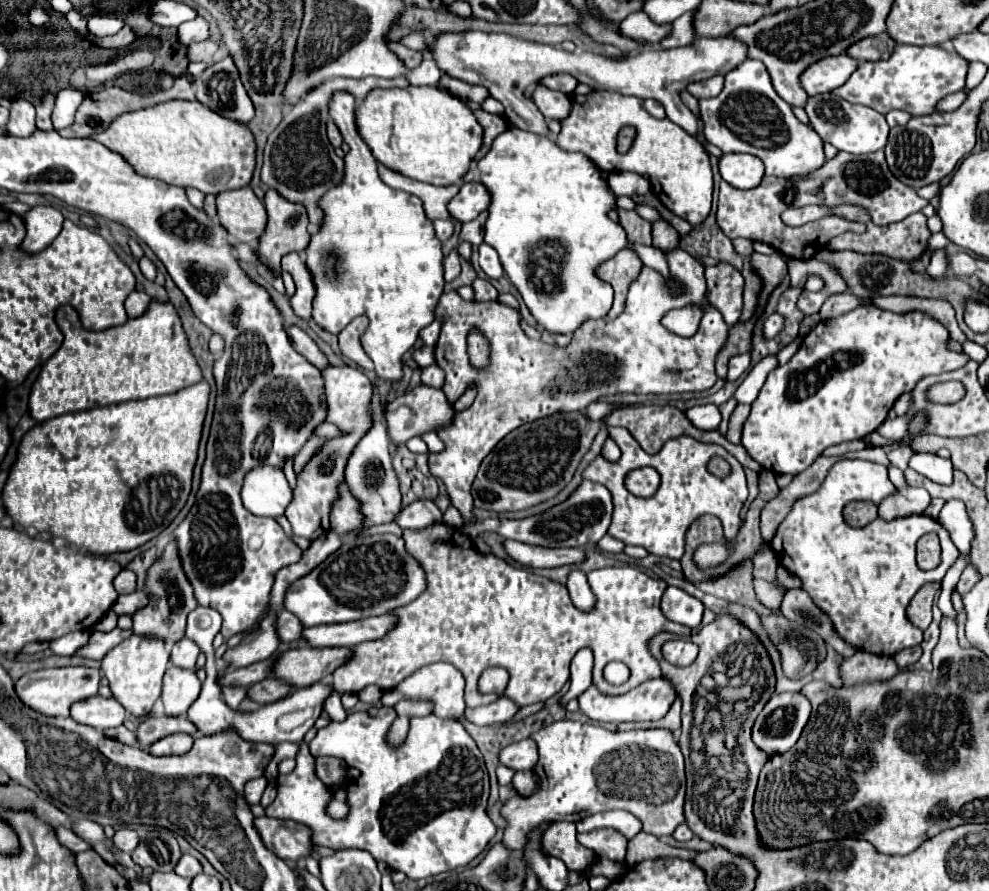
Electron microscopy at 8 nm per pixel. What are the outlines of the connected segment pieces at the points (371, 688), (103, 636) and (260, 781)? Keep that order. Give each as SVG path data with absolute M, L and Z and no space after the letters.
M368 685L366 689L362 689L362 691L358 693L358 697L360 697L360 701L364 701L364 703L376 705L376 703L380 701L382 693L384 693L384 691L382 691L378 685Z
M118 627L110 633L92 633L90 645L78 651L78 655L88 657L88 659L102 659L110 649L114 649L114 645L120 645L130 635L132 635L132 629L118 629Z
M258 777L254 781L248 781L246 783L246 791L244 791L244 799L250 805L258 805L260 799L262 799L262 793L266 789L266 785L268 785L268 779L264 779L264 777Z

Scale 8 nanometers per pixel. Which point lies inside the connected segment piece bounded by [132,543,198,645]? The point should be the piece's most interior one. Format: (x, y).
(171, 599)

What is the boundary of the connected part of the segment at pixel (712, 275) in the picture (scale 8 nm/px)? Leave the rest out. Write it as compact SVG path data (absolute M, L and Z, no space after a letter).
M720 262L716 267L705 268L707 283L706 297L712 307L716 307L722 315L726 325L736 325L742 315L742 289L744 277L732 265Z

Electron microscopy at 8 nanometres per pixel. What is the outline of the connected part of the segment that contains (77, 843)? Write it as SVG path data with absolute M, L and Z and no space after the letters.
M60 825L54 826L54 829L60 844L74 853L77 854L91 849L90 845L88 845L83 839L80 839L80 837L78 837L72 830Z

